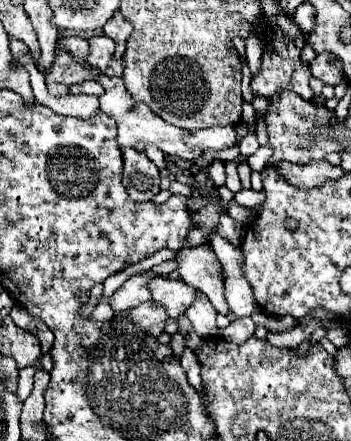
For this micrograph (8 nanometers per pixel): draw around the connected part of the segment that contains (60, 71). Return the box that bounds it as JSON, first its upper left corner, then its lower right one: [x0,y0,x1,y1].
[47,37,101,97]

